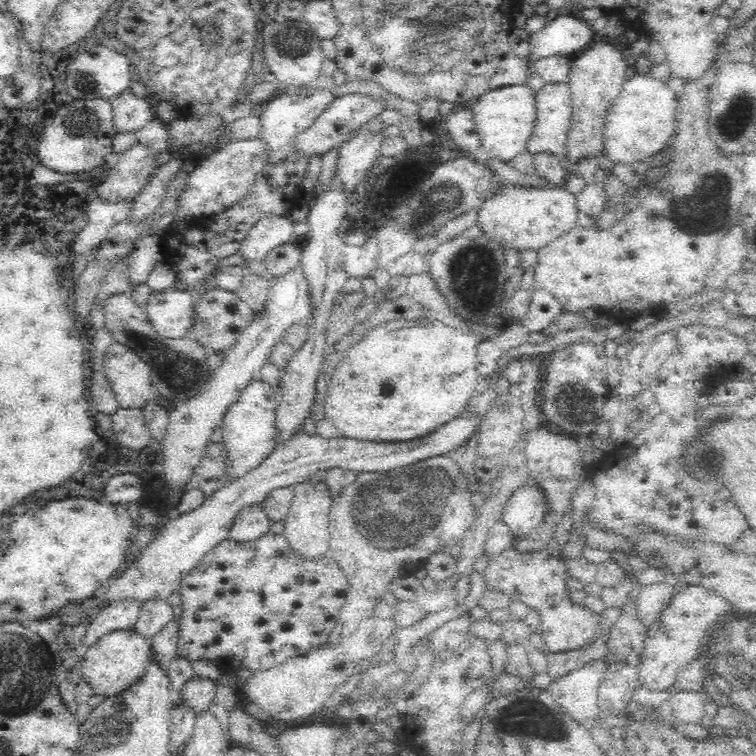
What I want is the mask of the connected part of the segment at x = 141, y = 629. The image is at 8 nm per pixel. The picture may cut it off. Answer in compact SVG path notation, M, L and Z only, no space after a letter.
M148 599L142 603L140 614L132 627L137 633L151 639L164 623L176 613L177 606L170 599Z

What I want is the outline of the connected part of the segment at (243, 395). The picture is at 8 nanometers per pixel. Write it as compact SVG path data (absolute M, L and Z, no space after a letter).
M256 375L246 383L239 392L238 398L232 401L228 410L222 415L220 428L222 430L222 443L227 451L226 478L233 480L248 474L250 469L258 466L274 449L274 410L279 405L279 391L266 381L260 380Z

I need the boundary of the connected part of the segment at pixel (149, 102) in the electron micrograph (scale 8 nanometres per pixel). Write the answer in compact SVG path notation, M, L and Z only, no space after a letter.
M130 90L117 95L111 105L118 133L138 130L155 117L153 98L139 97Z

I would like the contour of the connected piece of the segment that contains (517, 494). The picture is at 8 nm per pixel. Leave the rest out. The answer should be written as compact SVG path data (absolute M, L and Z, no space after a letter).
M526 480L506 501L501 516L512 529L512 534L523 535L542 522L547 509L545 491Z

